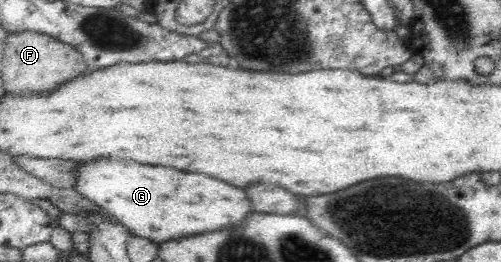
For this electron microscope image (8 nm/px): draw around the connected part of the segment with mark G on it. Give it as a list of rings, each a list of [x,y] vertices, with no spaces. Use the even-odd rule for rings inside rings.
[[[106,159],[78,163],[78,181],[72,189],[118,219],[132,235],[157,243],[238,225],[253,211],[243,188],[198,173],[138,165],[134,161]]]

